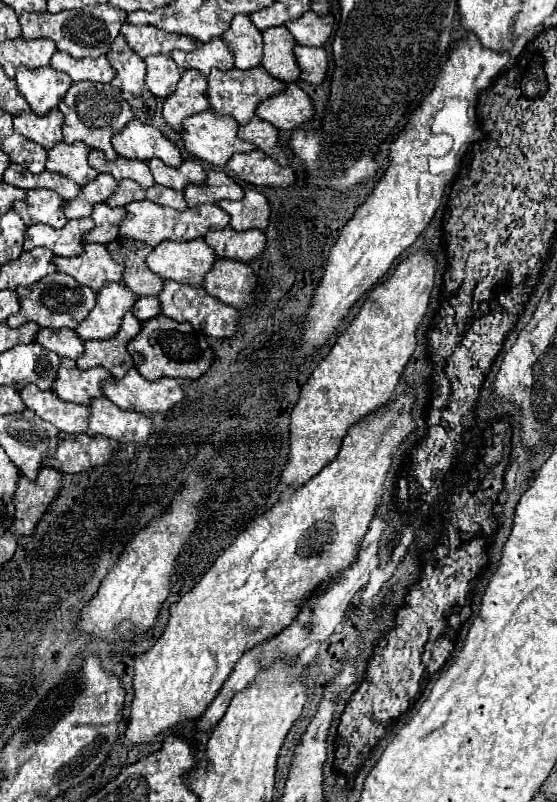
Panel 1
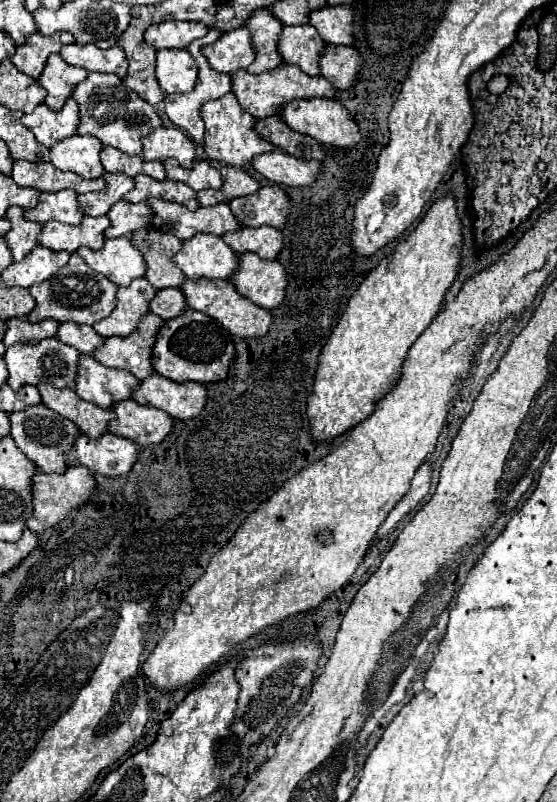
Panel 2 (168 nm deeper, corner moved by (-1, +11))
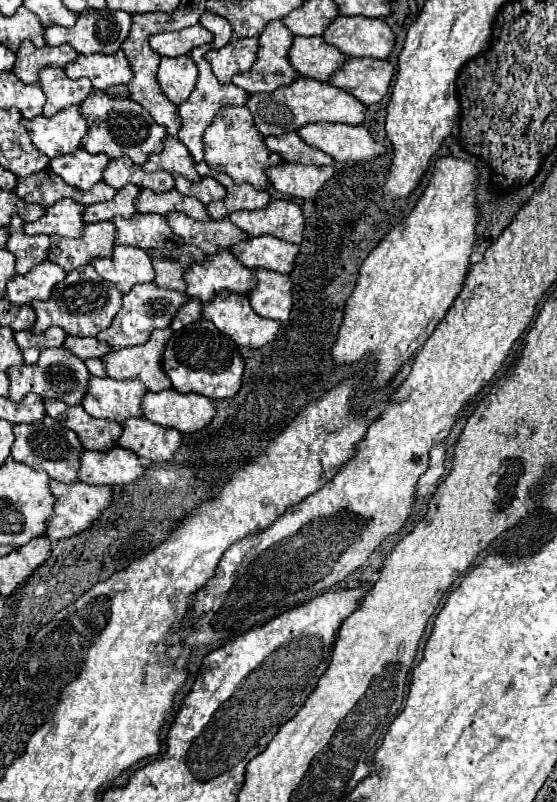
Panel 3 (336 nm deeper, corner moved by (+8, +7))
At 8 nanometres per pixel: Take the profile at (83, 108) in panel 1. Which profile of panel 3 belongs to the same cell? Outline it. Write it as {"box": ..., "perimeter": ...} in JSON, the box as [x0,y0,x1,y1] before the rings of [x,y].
{"box":[78,90,168,164],"perimeter":[[[92,90],[88,94],[88,100],[84,104],[78,104],[80,112],[84,112],[84,118],[88,120],[88,132],[84,136],[82,148],[90,154],[106,154],[108,158],[120,158],[128,156],[134,164],[144,164],[148,160],[148,154],[162,150],[162,140],[168,136],[168,132],[152,120],[152,116],[134,100],[120,100],[114,96],[108,96],[106,92]]]}

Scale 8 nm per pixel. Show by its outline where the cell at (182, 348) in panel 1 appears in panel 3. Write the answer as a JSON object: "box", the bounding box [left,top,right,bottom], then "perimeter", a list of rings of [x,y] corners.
{"box":[162,320,244,400],"perimeter":[[[198,320],[194,324],[176,330],[170,336],[164,348],[162,368],[168,374],[174,390],[182,394],[196,392],[206,398],[220,400],[220,398],[230,398],[240,390],[244,360],[238,352],[238,346],[234,344],[232,348],[232,340],[224,336],[212,322]]]}

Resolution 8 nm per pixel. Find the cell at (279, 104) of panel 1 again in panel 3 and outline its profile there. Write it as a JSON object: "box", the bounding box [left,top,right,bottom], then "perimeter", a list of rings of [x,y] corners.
{"box":[298,122,386,162],"perimeter":[[[336,122],[304,124],[304,128],[298,128],[298,136],[338,162],[364,162],[386,152],[386,148],[376,142],[364,126]]]}

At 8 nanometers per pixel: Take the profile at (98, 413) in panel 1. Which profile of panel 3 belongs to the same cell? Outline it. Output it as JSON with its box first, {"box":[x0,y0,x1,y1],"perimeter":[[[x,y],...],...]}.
{"box":[116,418,182,460],"perimeter":[[[132,418],[122,424],[122,434],[116,440],[118,446],[132,450],[148,460],[170,460],[178,450],[182,434],[174,428],[164,428],[146,418]]]}

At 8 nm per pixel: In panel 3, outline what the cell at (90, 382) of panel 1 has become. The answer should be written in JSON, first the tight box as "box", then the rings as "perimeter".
{"box":[82,376,146,422],"perimeter":[[[90,376],[88,392],[82,400],[84,410],[94,418],[124,422],[130,416],[142,416],[140,402],[146,386],[138,380],[112,380]]]}

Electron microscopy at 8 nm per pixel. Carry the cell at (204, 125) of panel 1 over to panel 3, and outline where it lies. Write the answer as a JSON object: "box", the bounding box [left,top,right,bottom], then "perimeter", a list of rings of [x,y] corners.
{"box":[204,106,284,190],"perimeter":[[[244,106],[244,108],[220,108],[216,120],[212,120],[208,132],[204,132],[204,162],[214,170],[228,174],[236,184],[248,182],[258,190],[266,190],[270,182],[264,174],[264,168],[282,164],[284,160],[264,146],[264,138],[260,138],[260,132],[252,124],[252,114]]]}

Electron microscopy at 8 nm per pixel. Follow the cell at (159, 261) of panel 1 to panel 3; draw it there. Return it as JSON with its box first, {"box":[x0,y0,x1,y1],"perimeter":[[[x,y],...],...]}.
{"box":[184,250,256,302],"perimeter":[[[216,250],[216,254],[206,256],[202,262],[192,262],[184,272],[184,282],[190,298],[208,302],[220,290],[246,294],[254,288],[256,278],[254,272],[240,264],[228,250]]]}

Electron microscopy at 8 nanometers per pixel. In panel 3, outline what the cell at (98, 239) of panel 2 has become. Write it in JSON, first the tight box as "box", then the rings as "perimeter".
{"box":[48,222,114,272],"perimeter":[[[100,222],[100,224],[86,224],[84,236],[80,238],[52,238],[52,248],[48,260],[62,266],[66,272],[88,264],[92,258],[112,256],[114,246],[114,224]]]}

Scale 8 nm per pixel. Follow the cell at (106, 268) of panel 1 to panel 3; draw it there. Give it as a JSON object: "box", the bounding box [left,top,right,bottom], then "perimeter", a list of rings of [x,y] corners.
{"box":[90,246,154,294],"perimeter":[[[114,246],[114,254],[110,258],[98,258],[90,264],[104,280],[112,282],[122,294],[126,294],[134,284],[154,280],[150,256],[140,248]]]}

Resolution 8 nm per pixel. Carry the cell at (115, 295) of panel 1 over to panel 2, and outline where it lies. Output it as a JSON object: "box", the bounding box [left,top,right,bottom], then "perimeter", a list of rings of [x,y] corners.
{"box":[95,278,157,338],"perimeter":[[[145,278],[133,280],[129,288],[121,286],[117,290],[117,308],[113,310],[113,316],[109,316],[109,320],[101,320],[101,324],[95,324],[95,332],[105,338],[133,334],[141,318],[151,312],[149,304],[155,294],[157,290]]]}

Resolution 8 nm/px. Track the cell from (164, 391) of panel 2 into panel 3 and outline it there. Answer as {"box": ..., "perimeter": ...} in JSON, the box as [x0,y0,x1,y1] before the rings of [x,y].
{"box":[142,388,214,434],"perimeter":[[[174,388],[164,392],[146,392],[142,400],[144,418],[154,424],[176,428],[184,434],[204,428],[214,416],[214,404],[206,396],[180,394]]]}

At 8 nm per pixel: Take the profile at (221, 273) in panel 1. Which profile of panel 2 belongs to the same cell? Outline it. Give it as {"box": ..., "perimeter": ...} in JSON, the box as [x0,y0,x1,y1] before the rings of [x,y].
{"box":[231,252,287,310],"perimeter":[[[247,252],[241,256],[241,268],[231,276],[231,282],[245,298],[265,310],[279,308],[285,300],[287,274],[277,260],[261,260]]]}

